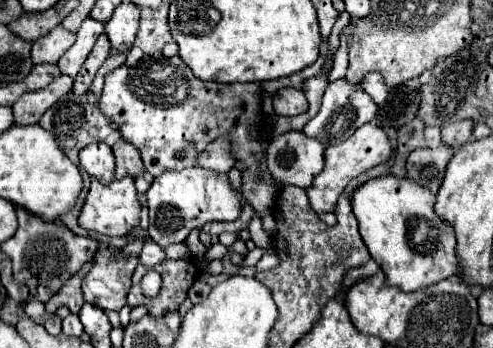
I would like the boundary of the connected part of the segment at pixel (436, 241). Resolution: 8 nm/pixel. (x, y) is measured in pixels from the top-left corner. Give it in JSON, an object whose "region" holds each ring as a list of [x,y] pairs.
{"region":[[[393,175],[361,183],[351,197],[351,207],[371,257],[383,269],[387,283],[401,291],[417,291],[459,273],[453,229],[435,215],[433,203],[435,195],[427,187]]]}

